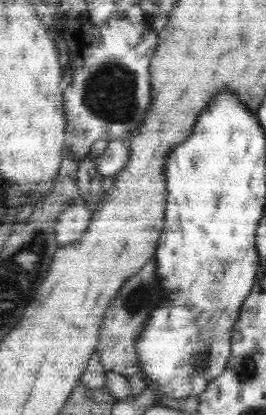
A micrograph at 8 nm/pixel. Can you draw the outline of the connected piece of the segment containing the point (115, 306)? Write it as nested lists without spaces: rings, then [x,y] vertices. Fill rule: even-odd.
[[[155,258],[145,263],[137,275],[129,278],[129,281],[113,298],[105,318],[102,320],[98,343],[95,352],[100,356],[100,361],[108,372],[116,372],[127,378],[139,374],[141,370],[137,360],[136,340],[140,337],[142,326],[147,324],[151,312],[161,304],[161,283],[157,277],[157,263]]]

